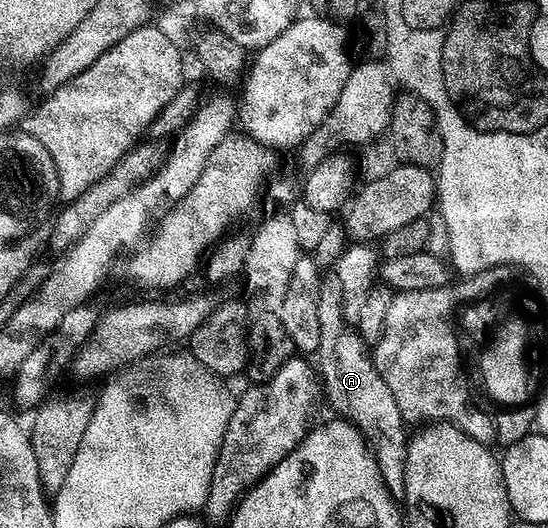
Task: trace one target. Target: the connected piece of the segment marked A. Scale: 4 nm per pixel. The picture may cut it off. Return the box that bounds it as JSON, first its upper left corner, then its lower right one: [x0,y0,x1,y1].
[316,269,410,500]

